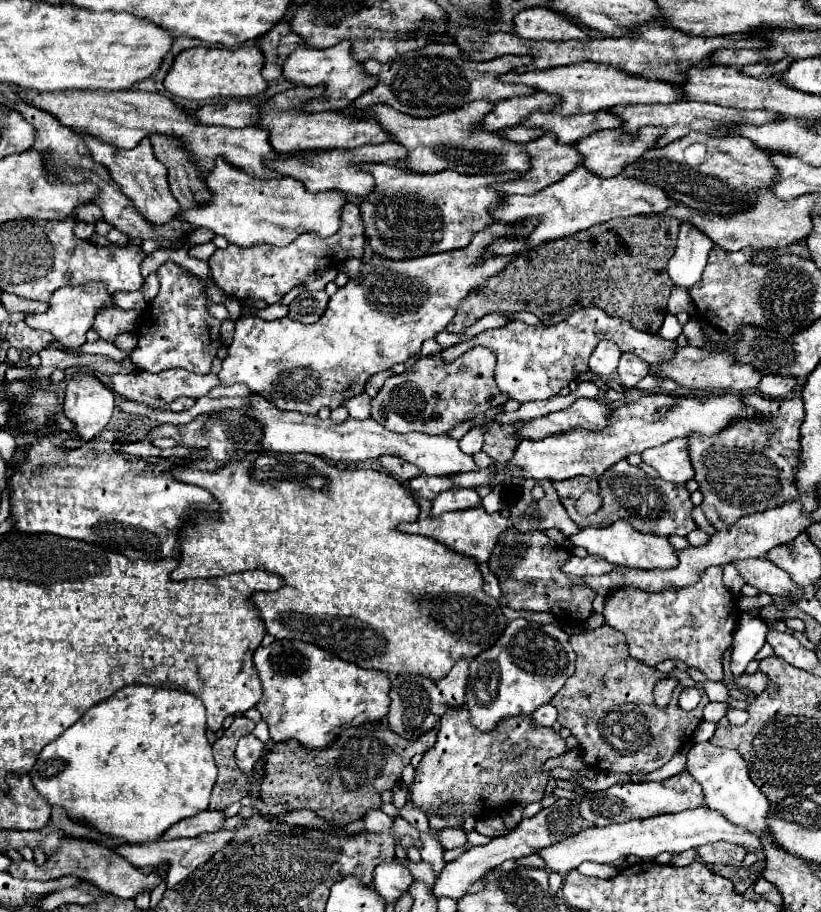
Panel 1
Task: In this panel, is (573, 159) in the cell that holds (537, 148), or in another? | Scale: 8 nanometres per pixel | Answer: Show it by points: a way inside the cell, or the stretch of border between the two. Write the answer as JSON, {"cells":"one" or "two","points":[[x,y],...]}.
{"cells":"one","points":[[572,155]]}

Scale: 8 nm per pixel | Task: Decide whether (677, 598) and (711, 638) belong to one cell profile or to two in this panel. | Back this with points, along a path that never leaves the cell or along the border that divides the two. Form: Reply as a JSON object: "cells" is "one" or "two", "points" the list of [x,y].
{"cells":"one","points":[[706,607]]}

